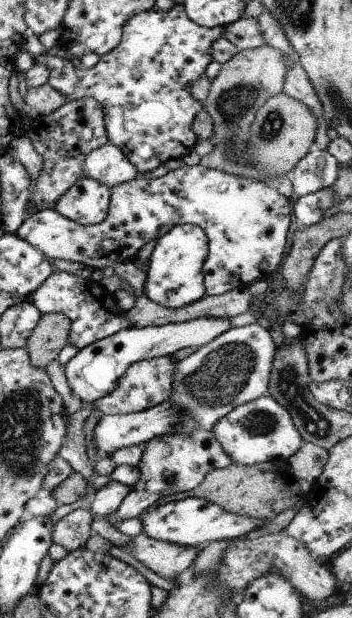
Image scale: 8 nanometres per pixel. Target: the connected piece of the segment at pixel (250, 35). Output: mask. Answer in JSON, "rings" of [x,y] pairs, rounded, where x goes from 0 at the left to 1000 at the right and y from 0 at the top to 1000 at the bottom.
{"rings":[[[688,28],[636,44],[631,58],[673,76],[673,83],[716,79],[753,71],[727,29]]]}

